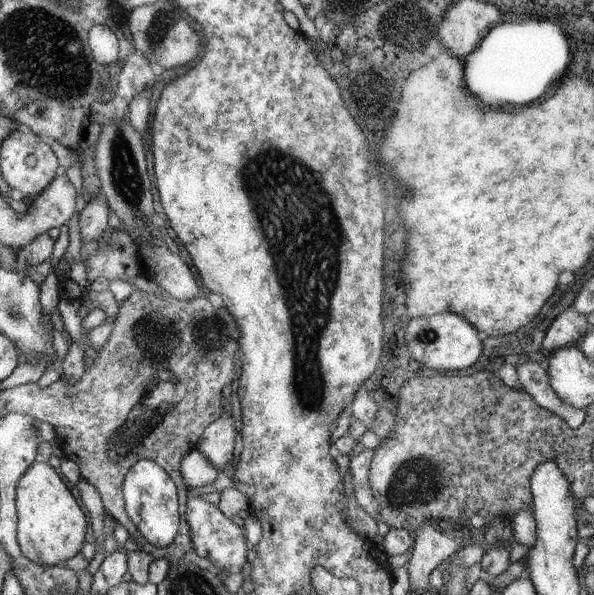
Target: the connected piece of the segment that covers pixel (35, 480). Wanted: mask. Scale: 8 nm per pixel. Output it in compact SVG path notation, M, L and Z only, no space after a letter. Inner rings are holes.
M43 460L33 464L18 484L18 539L23 556L44 567L54 567L73 558L87 534L87 516L69 492L63 478Z

